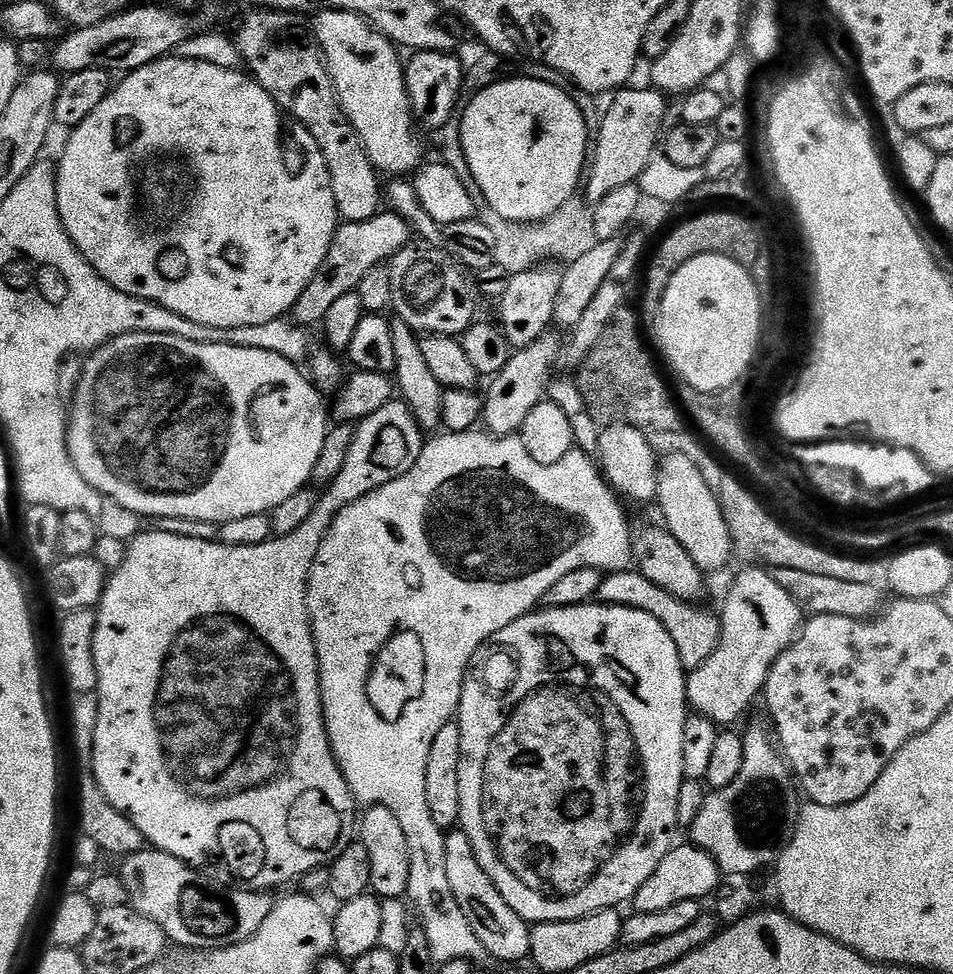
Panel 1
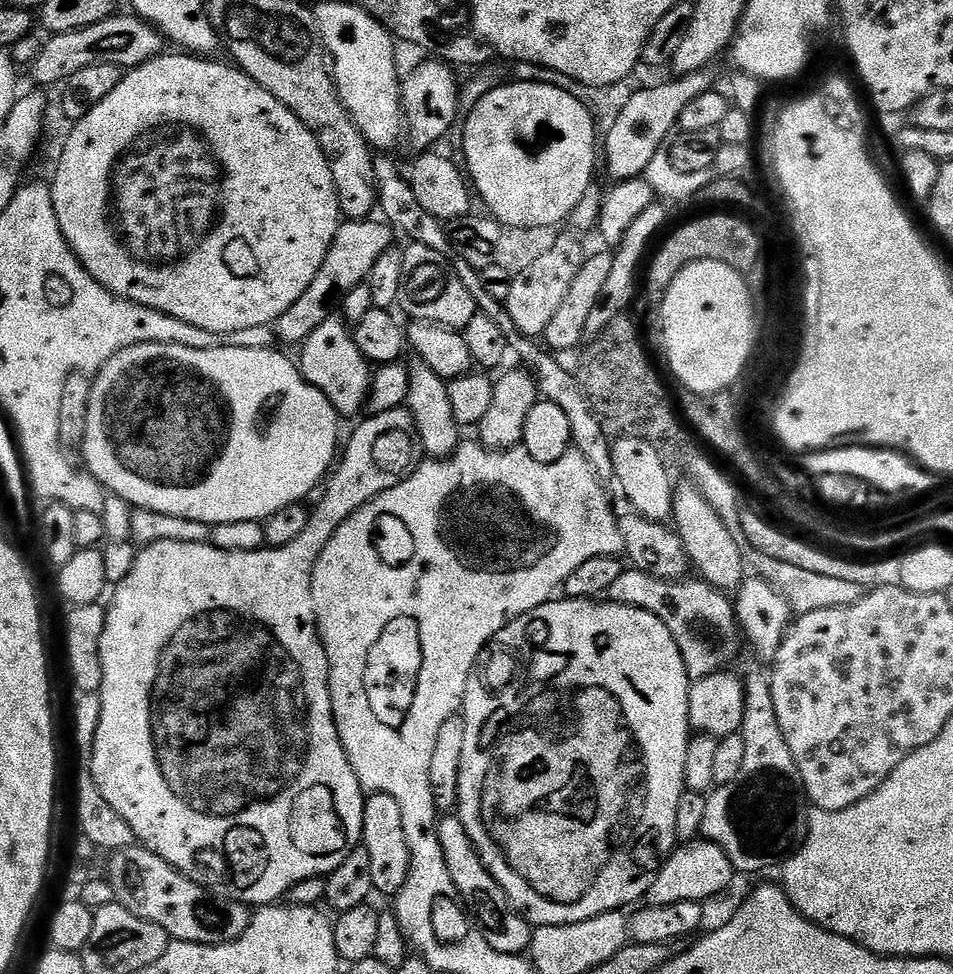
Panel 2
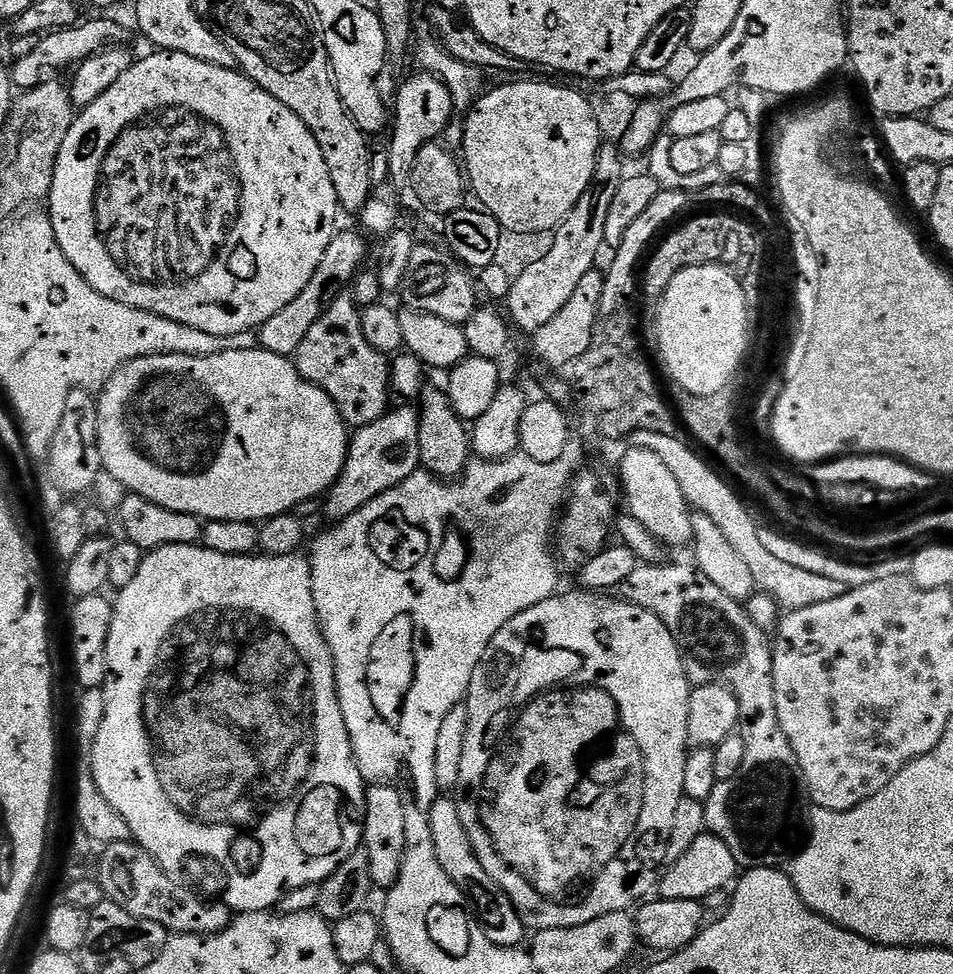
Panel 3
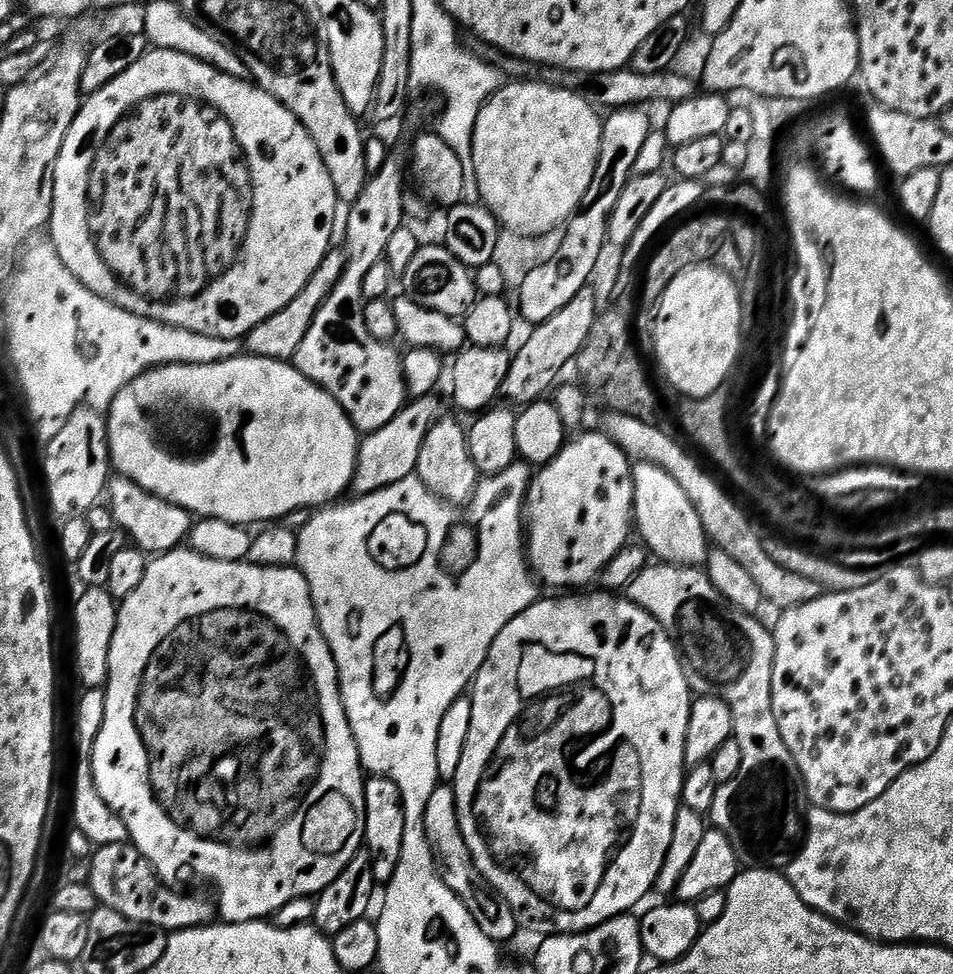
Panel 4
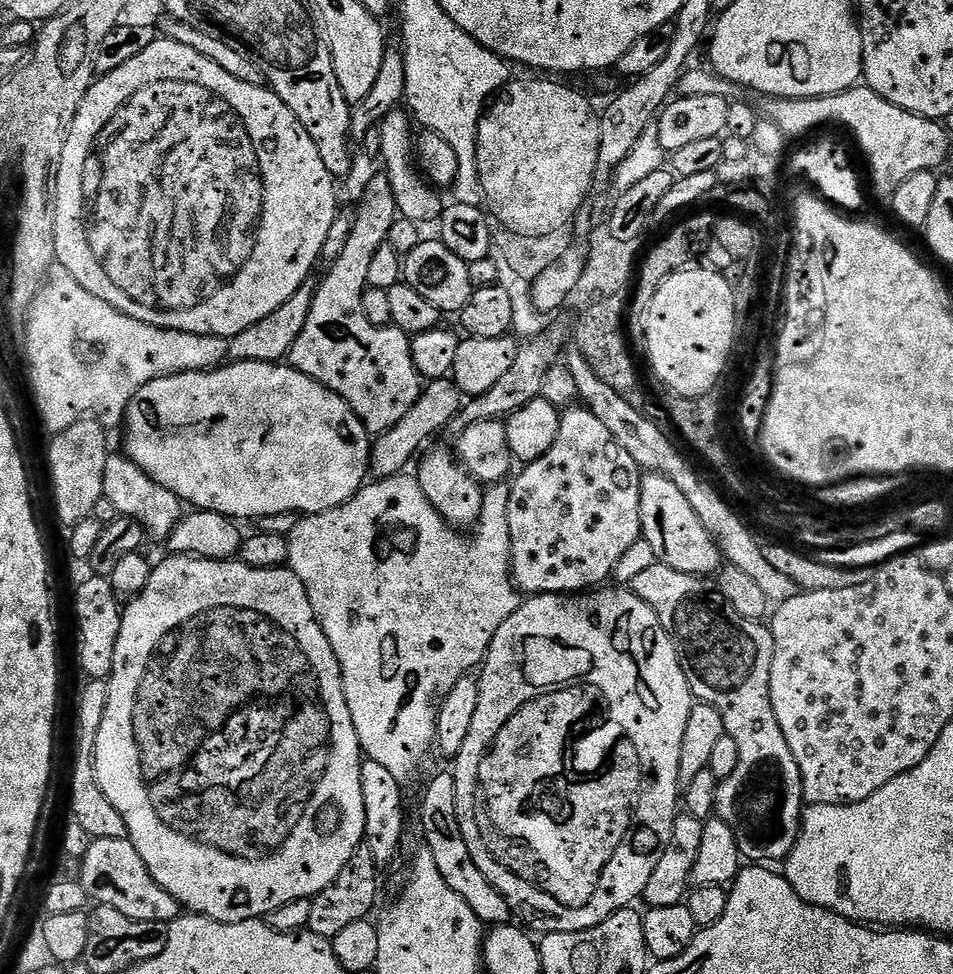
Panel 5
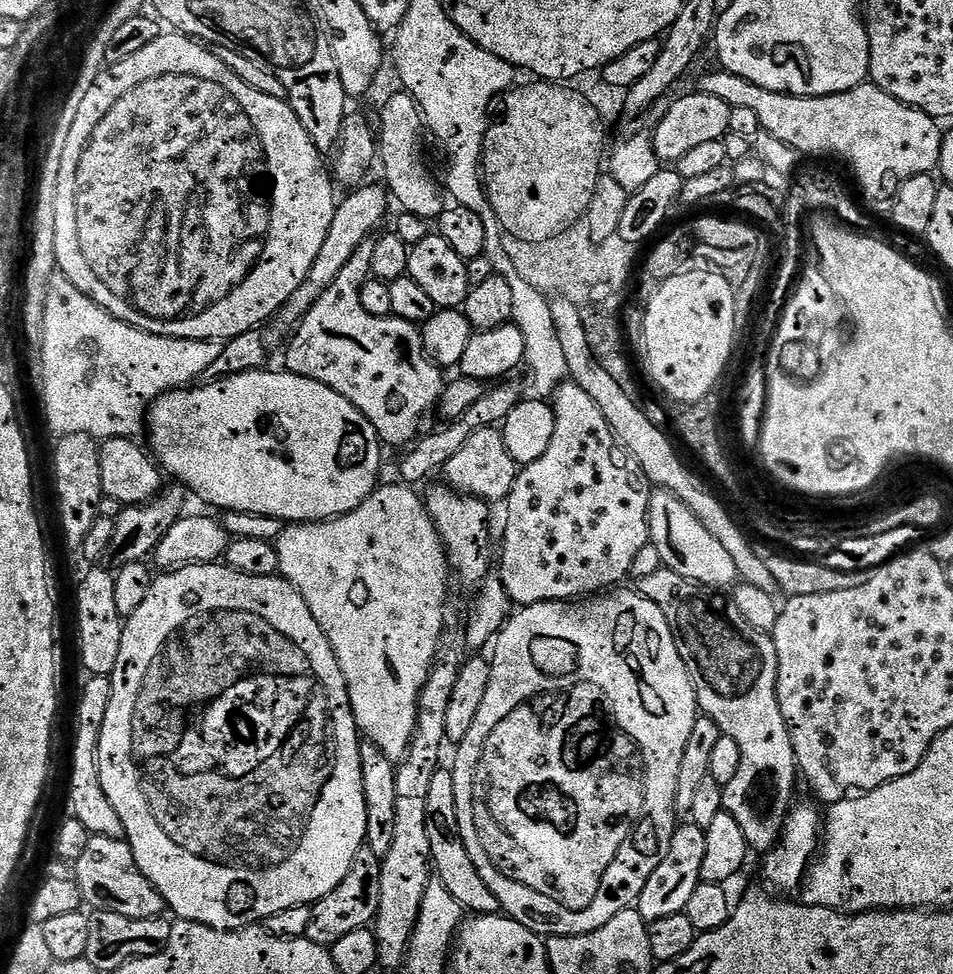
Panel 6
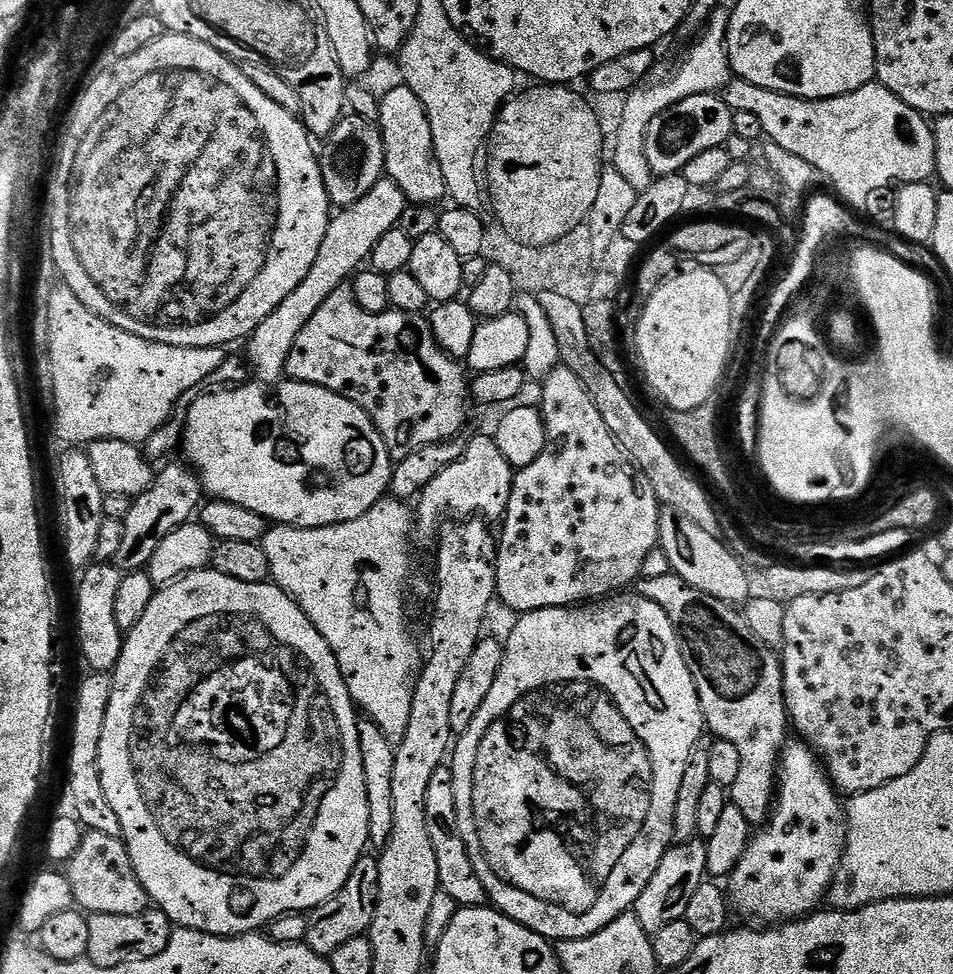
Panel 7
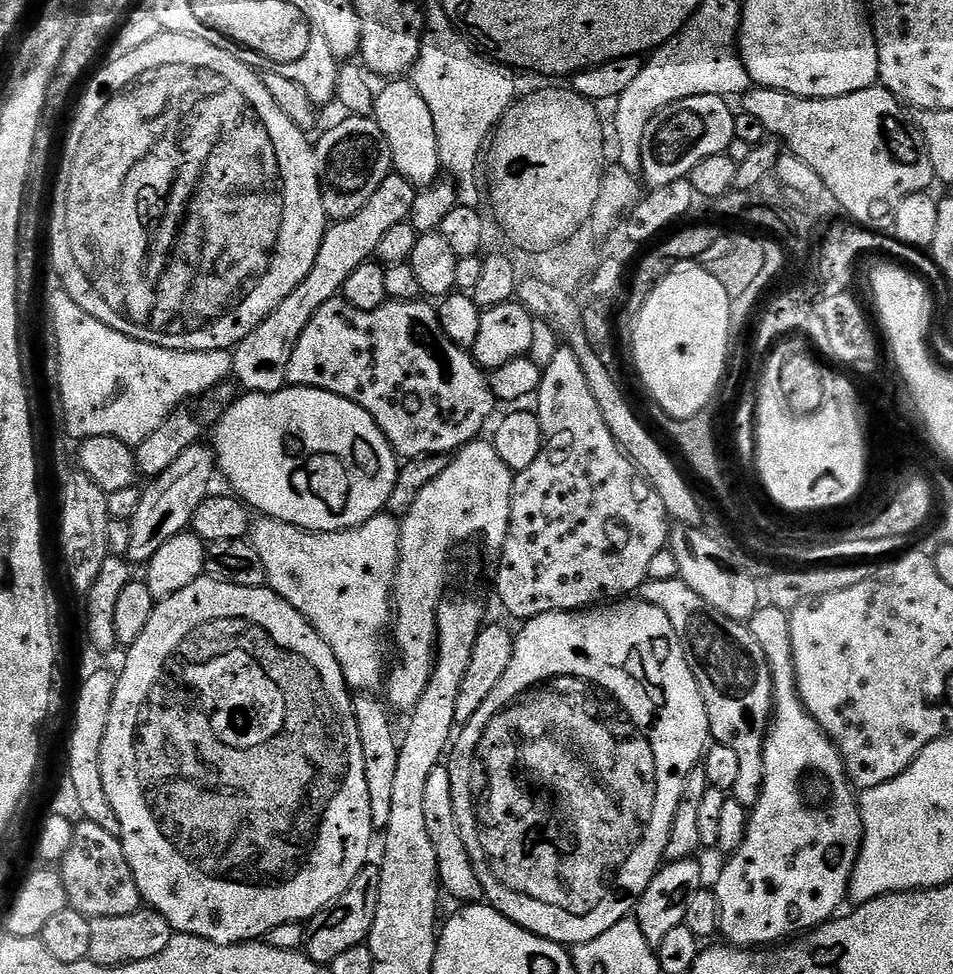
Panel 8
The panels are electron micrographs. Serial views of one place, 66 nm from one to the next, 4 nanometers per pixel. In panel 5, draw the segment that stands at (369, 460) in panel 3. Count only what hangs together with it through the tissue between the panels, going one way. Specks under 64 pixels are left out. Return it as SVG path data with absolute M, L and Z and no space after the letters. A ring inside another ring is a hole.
M451 379L433 380L423 389L421 398L398 422L396 428L383 433L372 445L372 458L370 461L370 472L373 477L383 478L385 476L399 476L405 471L408 463L417 459L418 453L425 447L424 439L427 436L436 436L440 431L447 429L449 424L459 413L462 407L462 393Z

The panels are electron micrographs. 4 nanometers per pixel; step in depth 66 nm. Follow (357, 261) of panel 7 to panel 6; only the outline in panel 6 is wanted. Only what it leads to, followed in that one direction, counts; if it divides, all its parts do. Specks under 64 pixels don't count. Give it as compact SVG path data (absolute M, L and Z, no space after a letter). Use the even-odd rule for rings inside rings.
M365 183L359 188L353 188L347 193L348 197L341 199L334 210L334 222L330 222L330 231L326 233L326 242L322 242L322 250L318 250L318 258L314 258L314 266L310 266L310 274L290 294L290 298L283 304L278 313L278 320L284 324L299 325L305 314L318 302L318 298L338 278L342 271L342 266L354 258L358 246L369 243L370 237L377 231L376 227L384 220L384 215L388 212L390 205L390 195L387 187L383 183Z

